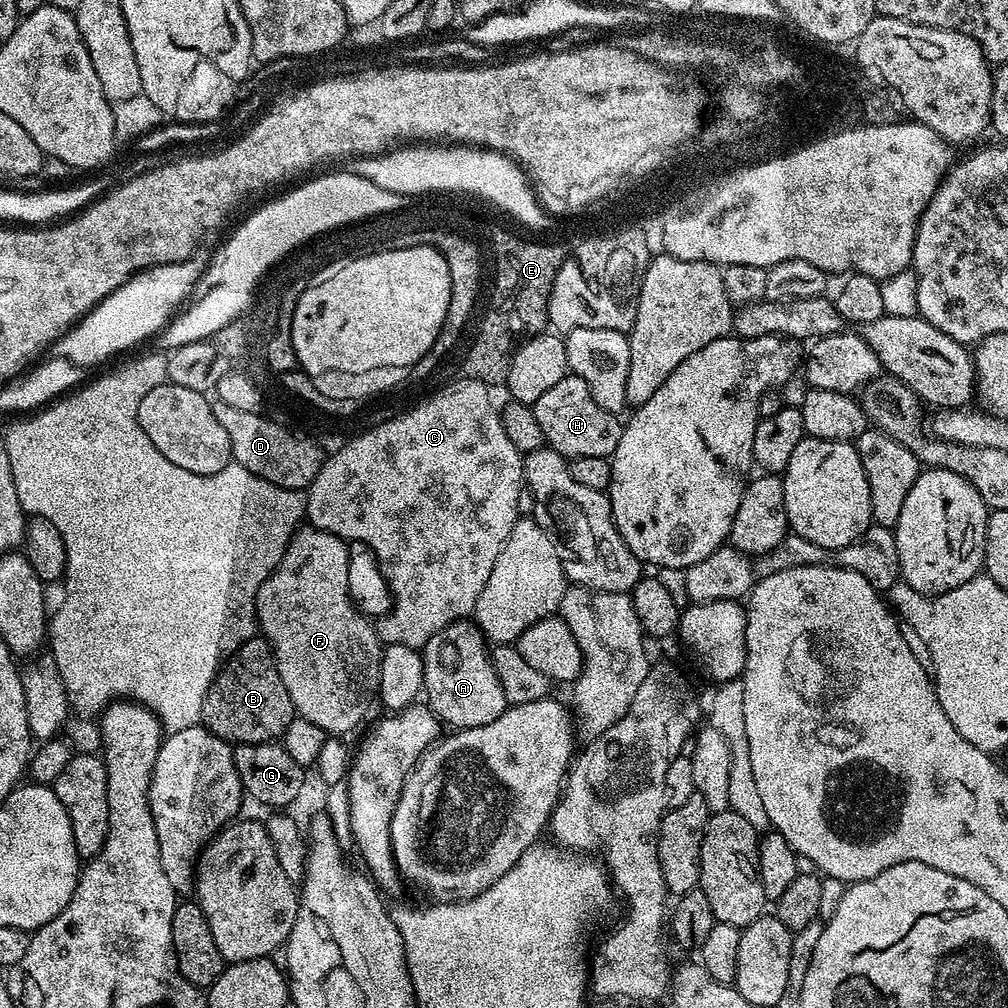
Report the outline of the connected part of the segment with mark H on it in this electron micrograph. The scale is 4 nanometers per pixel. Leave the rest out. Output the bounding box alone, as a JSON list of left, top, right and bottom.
[530,374,624,460]

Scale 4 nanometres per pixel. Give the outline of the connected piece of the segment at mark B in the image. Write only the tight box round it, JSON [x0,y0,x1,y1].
[200,638,296,746]

